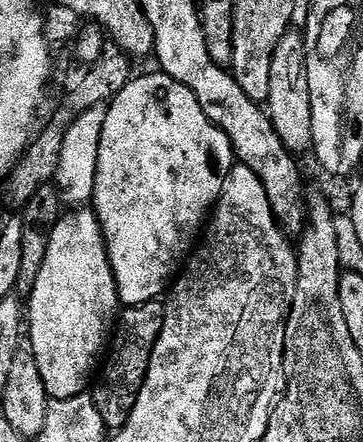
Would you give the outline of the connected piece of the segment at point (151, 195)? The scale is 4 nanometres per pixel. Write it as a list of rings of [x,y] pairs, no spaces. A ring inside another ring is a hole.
[[[155,72],[155,74],[146,74],[143,78],[138,78],[138,76],[131,77],[130,83],[115,98],[110,99],[102,116],[98,163],[94,173],[92,209],[97,214],[98,223],[102,226],[102,231],[106,237],[106,251],[110,257],[110,267],[116,280],[118,300],[123,307],[143,306],[145,302],[161,299],[167,293],[176,271],[185,263],[192,247],[195,245],[196,239],[199,237],[200,231],[203,229],[204,223],[207,221],[208,215],[218,202],[218,197],[224,188],[224,180],[228,176],[228,172],[235,165],[234,150],[230,146],[228,136],[224,136],[221,128],[211,124],[208,116],[204,116],[204,108],[200,108],[196,96],[192,96],[190,89],[184,84],[172,80],[167,74]]]

